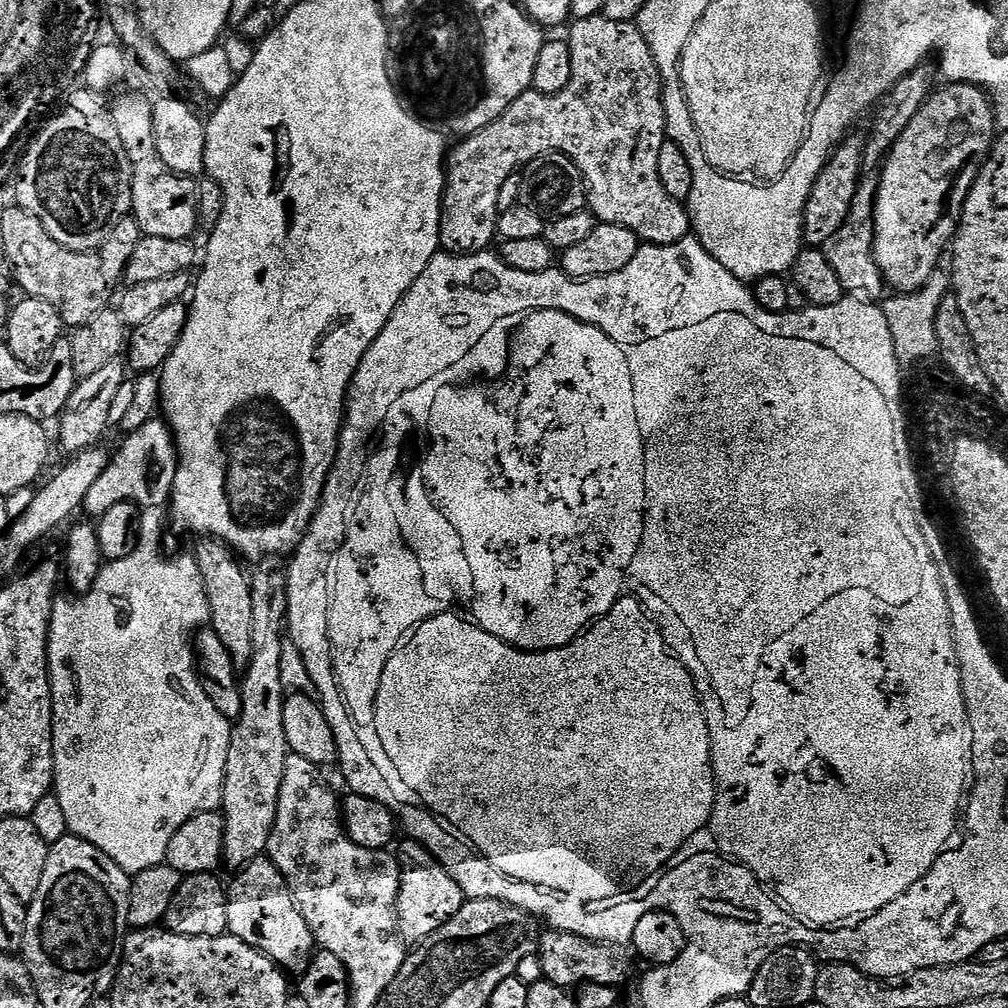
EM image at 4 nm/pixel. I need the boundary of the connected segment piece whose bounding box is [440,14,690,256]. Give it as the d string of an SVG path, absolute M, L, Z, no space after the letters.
M603 14L576 20L571 25L571 28L572 73L570 74L570 86L566 86L566 90L562 90L562 94L554 94L553 96L547 96L535 90L524 92L522 98L518 98L518 102L514 102L510 106L510 110L506 110L506 114L502 114L502 118L498 118L498 122L490 122L490 126L486 126L486 130L478 130L478 134L463 137L459 141L460 145L453 152L451 149L447 153L444 204L440 207L440 246L443 251L451 252L453 256L473 256L476 252L489 251L493 247L491 245L492 239L495 241L498 236L496 223L499 222L502 211L500 195L504 192L504 183L516 171L517 175L531 160L547 152L561 152L562 154L566 154L578 166L578 170L584 176L585 184L588 185L587 207L599 223L626 226L626 230L630 230L635 236L639 236L641 241L649 244L673 244L674 242L685 239L689 235L690 221L688 219L687 207L681 201L669 196L665 187L662 186L662 182L659 181L658 154L667 137L666 114L664 113L665 92L660 78L660 69L657 68L654 62L652 51L646 42L646 38L642 35L635 23L610 21Z

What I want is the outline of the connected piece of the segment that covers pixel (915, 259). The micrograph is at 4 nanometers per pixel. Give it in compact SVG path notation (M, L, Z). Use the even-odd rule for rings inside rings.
M945 83L928 96L911 119L902 136L893 144L878 172L880 185L874 206L874 258L885 285L893 293L914 293L926 286L927 280L941 267L940 255L949 251L960 227L960 215L968 191L984 165L998 136L992 102L983 88L974 84Z

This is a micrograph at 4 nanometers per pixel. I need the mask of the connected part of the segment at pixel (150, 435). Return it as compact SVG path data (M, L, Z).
M154 418L146 422L146 426L140 426L138 430L127 433L123 437L120 449L111 453L106 470L102 470L102 475L98 477L98 482L90 486L90 494L86 494L84 499L83 511L89 512L92 518L105 516L109 510L119 504L133 503L141 509L149 508L163 509L164 503L173 499L176 490L176 472L180 469L180 457L178 455L178 445L176 437L173 435L171 428L163 419Z

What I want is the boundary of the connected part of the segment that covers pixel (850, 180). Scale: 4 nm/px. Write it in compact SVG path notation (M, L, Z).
M845 138L837 145L810 190L810 198L804 207L804 244L807 247L823 249L824 244L830 242L830 237L840 229L842 222L846 222L846 214L850 214L854 190L862 179L864 148L859 139L852 139Z

